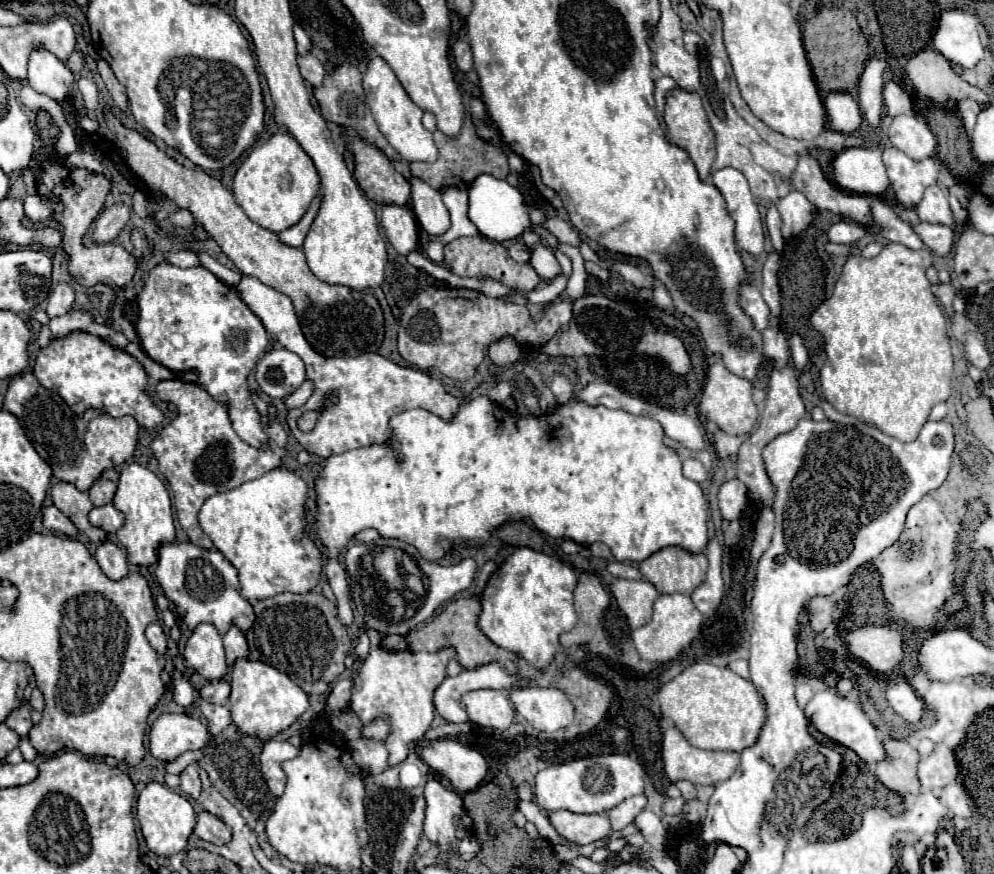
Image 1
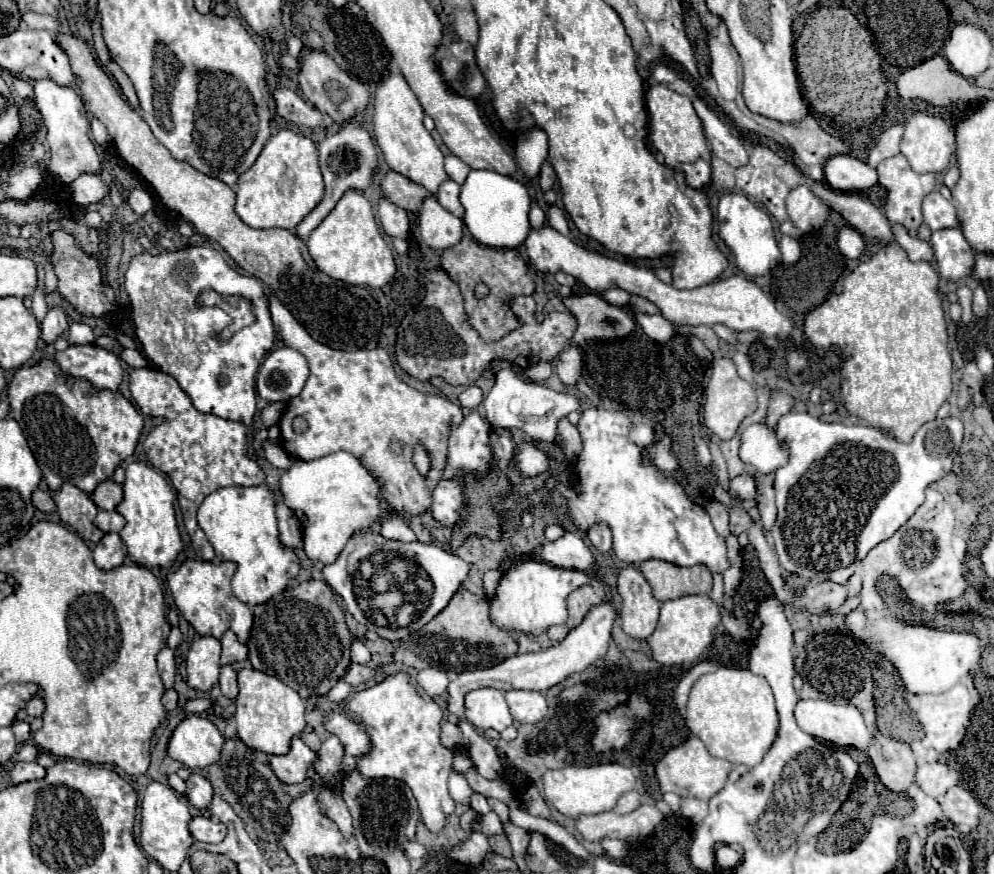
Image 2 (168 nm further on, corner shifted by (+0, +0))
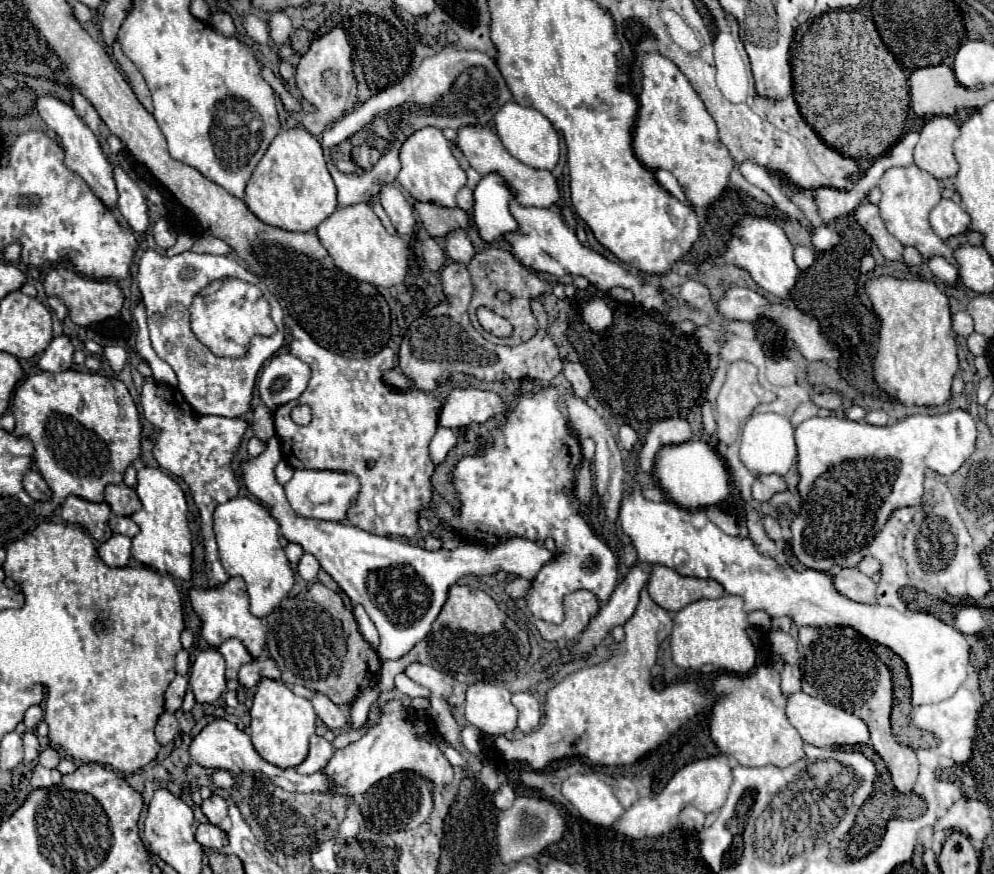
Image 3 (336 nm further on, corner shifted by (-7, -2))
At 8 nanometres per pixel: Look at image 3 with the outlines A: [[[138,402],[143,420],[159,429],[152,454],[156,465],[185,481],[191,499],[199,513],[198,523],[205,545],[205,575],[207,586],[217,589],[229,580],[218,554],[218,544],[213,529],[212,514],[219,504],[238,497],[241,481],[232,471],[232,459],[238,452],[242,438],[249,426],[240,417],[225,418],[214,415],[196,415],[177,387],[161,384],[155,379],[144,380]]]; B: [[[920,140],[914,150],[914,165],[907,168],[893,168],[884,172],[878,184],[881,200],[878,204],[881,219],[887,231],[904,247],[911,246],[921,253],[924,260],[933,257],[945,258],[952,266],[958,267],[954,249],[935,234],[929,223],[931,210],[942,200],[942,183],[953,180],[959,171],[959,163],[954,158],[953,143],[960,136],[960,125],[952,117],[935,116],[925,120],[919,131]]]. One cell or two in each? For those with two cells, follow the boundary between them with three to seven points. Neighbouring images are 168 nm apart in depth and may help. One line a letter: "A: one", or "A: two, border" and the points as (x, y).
A: one
B: two, border (914, 165), (927, 171), (942, 182)

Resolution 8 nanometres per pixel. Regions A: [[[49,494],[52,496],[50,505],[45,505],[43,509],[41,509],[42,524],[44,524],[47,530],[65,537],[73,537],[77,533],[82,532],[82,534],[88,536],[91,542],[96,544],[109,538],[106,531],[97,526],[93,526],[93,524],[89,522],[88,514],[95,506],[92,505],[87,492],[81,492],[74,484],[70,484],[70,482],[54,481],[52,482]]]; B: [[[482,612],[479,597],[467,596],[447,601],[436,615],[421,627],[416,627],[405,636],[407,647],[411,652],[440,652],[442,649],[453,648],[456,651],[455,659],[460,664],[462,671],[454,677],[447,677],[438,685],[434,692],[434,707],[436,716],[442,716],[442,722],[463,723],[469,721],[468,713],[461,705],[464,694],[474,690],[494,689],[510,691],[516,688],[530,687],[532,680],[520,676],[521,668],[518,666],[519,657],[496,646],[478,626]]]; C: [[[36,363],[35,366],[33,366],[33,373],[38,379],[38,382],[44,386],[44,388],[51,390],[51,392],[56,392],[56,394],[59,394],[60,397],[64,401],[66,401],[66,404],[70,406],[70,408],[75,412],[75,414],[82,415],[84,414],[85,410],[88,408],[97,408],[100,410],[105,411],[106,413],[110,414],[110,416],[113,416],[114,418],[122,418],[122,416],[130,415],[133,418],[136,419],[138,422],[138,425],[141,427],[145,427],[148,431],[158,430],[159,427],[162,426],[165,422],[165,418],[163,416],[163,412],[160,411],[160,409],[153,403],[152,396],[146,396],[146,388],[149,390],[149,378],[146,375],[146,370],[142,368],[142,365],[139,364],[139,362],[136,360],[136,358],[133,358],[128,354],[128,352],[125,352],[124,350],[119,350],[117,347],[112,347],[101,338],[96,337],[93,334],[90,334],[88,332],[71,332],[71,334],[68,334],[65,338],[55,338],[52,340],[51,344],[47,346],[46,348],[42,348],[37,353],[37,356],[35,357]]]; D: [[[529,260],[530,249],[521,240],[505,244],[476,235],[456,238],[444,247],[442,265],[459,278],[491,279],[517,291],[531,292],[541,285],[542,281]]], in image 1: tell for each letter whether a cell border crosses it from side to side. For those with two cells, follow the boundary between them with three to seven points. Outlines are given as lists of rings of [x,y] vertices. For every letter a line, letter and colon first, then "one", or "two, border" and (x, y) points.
A: two, border (51, 503), (71, 522), (77, 532)
B: two, border (463, 669), (496, 660), (512, 673), (520, 672)
C: one
D: two, border (508, 244), (508, 252), (514, 259), (522, 263), (528, 263)

